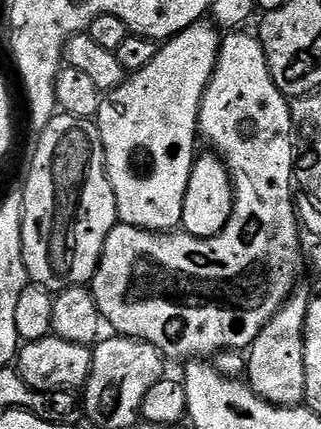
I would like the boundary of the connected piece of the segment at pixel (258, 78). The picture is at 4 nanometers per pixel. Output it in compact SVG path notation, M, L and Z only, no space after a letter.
M230 32L222 38L222 47L218 49L218 59L212 80L202 97L200 104L200 116L198 117L198 132L203 139L211 142L213 149L217 151L223 162L232 164L232 181L234 183L234 207L228 224L216 236L211 238L197 238L185 232L155 232L153 230L141 230L135 226L115 226L114 231L108 236L108 240L102 249L102 259L98 261L98 267L92 279L94 299L98 305L98 313L111 326L111 331L127 338L140 338L144 342L151 342L154 347L162 351L167 359L182 358L181 360L206 360L222 350L245 351L260 336L264 324L276 316L276 312L286 303L287 298L294 293L299 285L298 273L304 266L304 246L302 250L302 238L300 233L300 221L296 209L296 190L294 181L294 160L296 157L296 119L291 103L286 95L276 88L276 80L272 80L272 72L268 68L266 53L262 47L262 41L253 33L238 34L242 32Z

